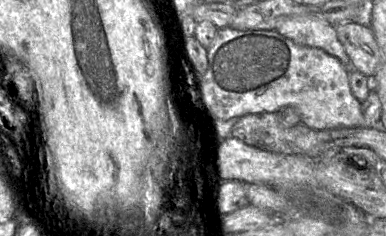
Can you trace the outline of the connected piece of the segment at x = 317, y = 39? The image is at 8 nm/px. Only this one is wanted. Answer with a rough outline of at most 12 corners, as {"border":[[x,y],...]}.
{"border":[[284,16],[275,30],[296,44],[324,50],[350,68],[329,22]]}

